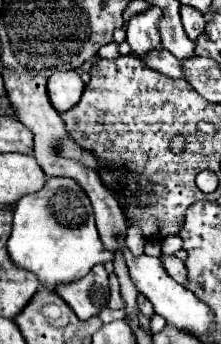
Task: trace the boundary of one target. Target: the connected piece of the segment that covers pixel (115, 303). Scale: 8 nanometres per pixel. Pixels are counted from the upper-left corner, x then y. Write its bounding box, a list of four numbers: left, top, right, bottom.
[108,274,124,310]

